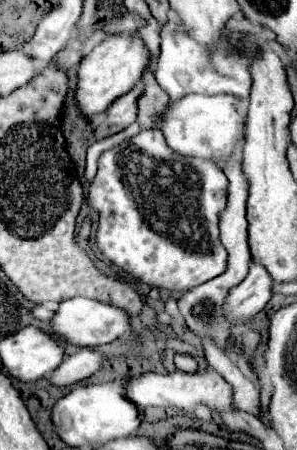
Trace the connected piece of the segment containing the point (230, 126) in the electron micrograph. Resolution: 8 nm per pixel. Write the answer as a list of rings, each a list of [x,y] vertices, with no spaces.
[[[185,95],[157,113],[155,127],[163,133],[167,145],[181,155],[201,155],[215,163],[227,161],[233,155],[233,147],[243,135],[243,113],[237,111],[237,101],[231,95]]]

